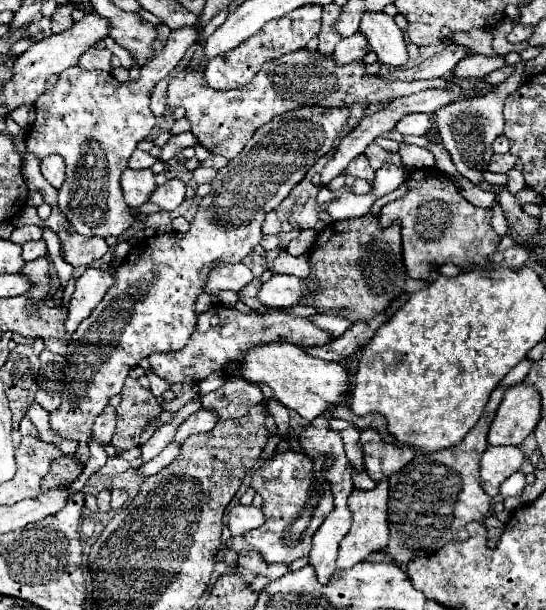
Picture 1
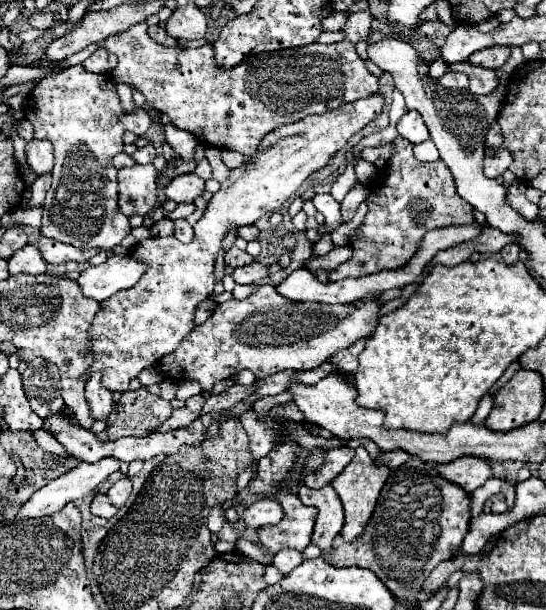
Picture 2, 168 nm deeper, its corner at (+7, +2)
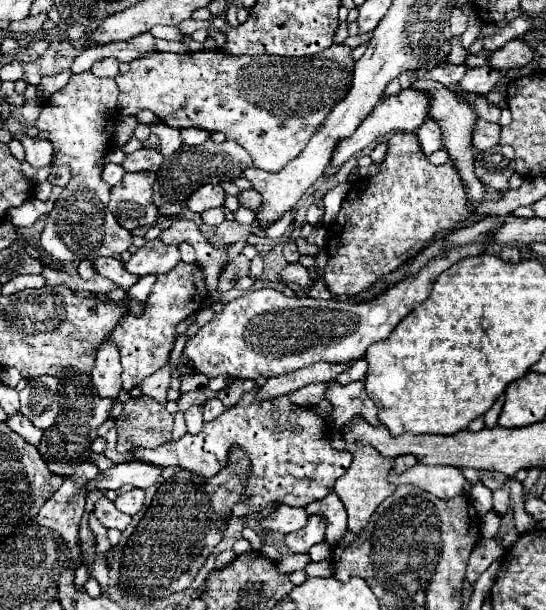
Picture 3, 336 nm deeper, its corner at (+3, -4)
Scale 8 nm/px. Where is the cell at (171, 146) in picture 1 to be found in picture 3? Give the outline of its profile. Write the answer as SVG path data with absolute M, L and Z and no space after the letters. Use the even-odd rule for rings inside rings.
M141 148L133 154L127 154L121 166L125 168L125 172L157 172L161 162L163 156L155 148Z

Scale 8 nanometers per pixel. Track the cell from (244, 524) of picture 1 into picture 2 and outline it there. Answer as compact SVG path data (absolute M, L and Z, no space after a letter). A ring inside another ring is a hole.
M261 498L261 500L253 502L249 508L245 508L245 512L241 516L243 524L249 528L261 528L261 526L277 524L281 518L283 518L281 506L269 498Z

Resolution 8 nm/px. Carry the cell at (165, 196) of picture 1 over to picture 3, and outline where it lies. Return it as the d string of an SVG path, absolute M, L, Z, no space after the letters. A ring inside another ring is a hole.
M205 184L197 192L193 192L193 198L189 198L187 208L201 214L209 208L221 208L225 204L225 190L221 184Z

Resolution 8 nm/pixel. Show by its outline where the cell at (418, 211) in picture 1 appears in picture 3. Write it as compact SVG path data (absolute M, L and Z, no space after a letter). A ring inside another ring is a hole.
M415 132L393 134L381 172L371 178L357 178L337 218L327 226L325 282L329 292L355 296L371 288L381 276L415 258L433 234L469 216L467 188L455 164L433 166L421 152Z

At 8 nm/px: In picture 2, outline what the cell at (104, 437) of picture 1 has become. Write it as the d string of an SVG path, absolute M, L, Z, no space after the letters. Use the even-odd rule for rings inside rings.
M93 374L87 380L85 398L87 398L89 410L91 410L91 418L93 420L107 420L111 414L111 408L113 408L113 396L111 396L111 390L103 390L99 376L101 374Z

